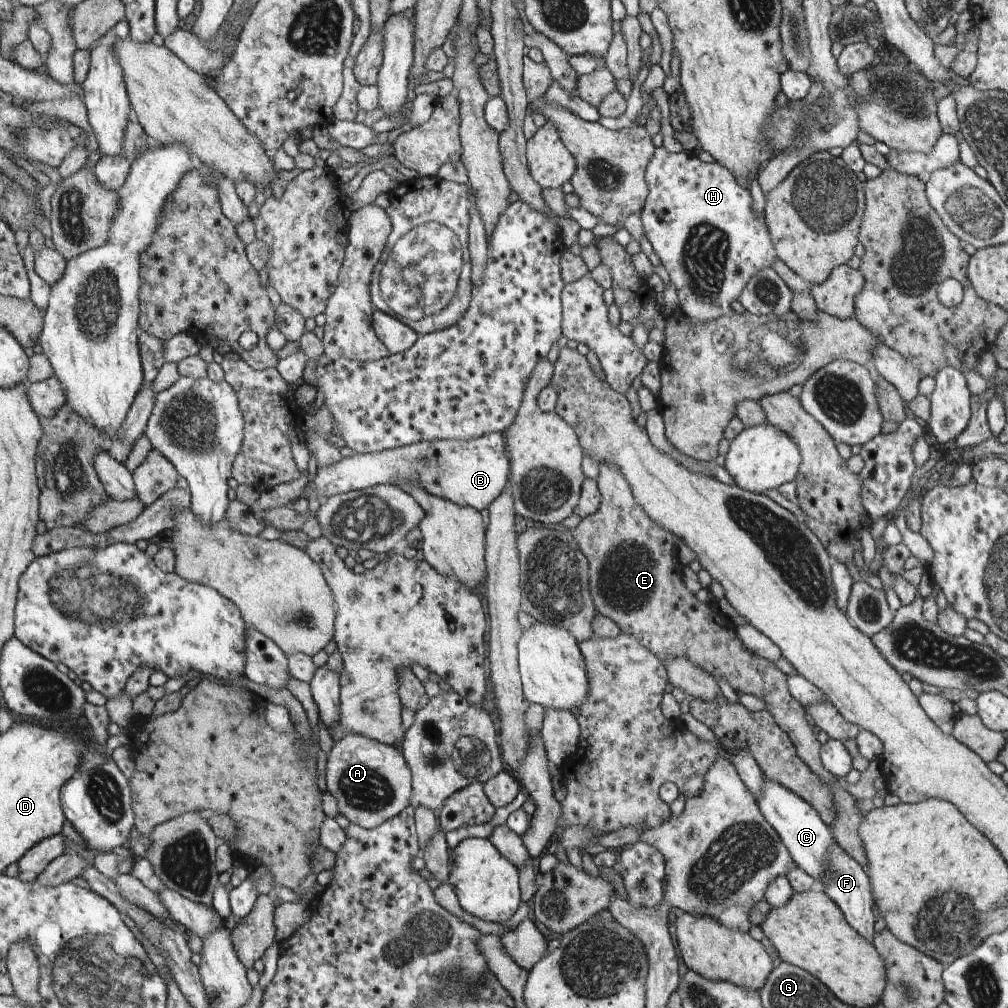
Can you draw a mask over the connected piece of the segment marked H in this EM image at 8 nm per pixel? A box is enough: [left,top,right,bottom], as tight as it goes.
[640,147,778,324]

